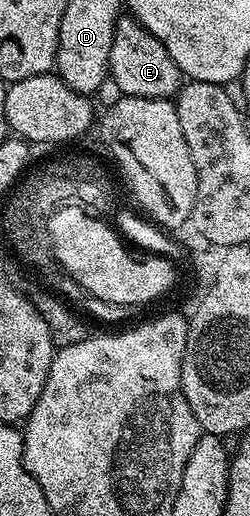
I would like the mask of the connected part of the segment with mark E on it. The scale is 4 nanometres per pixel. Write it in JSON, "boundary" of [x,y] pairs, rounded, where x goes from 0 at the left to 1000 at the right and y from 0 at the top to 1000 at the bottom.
{"boundary":[[[484,31],[460,48],[452,93],[436,93],[440,157],[460,157],[480,184],[512,190],[664,190],[696,192],[716,180],[740,151],[720,143],[692,109],[660,101],[660,85],[628,78],[540,35]]]}

